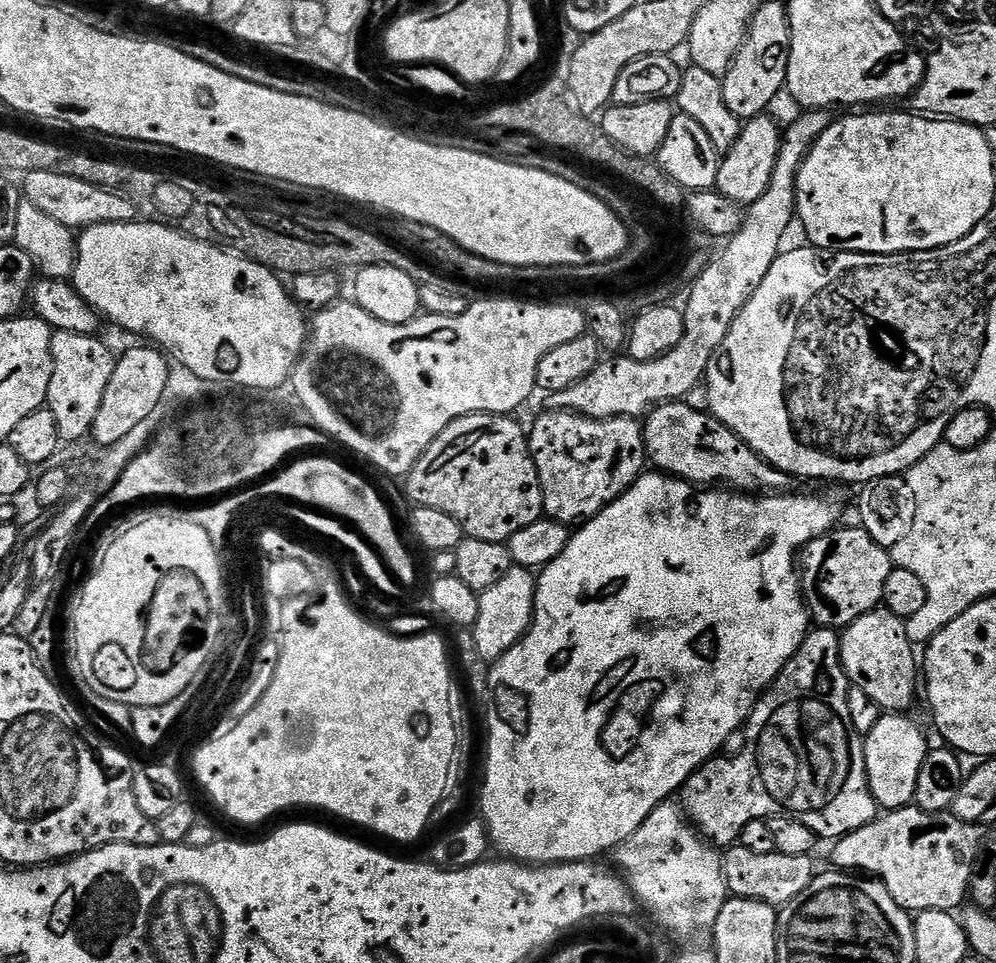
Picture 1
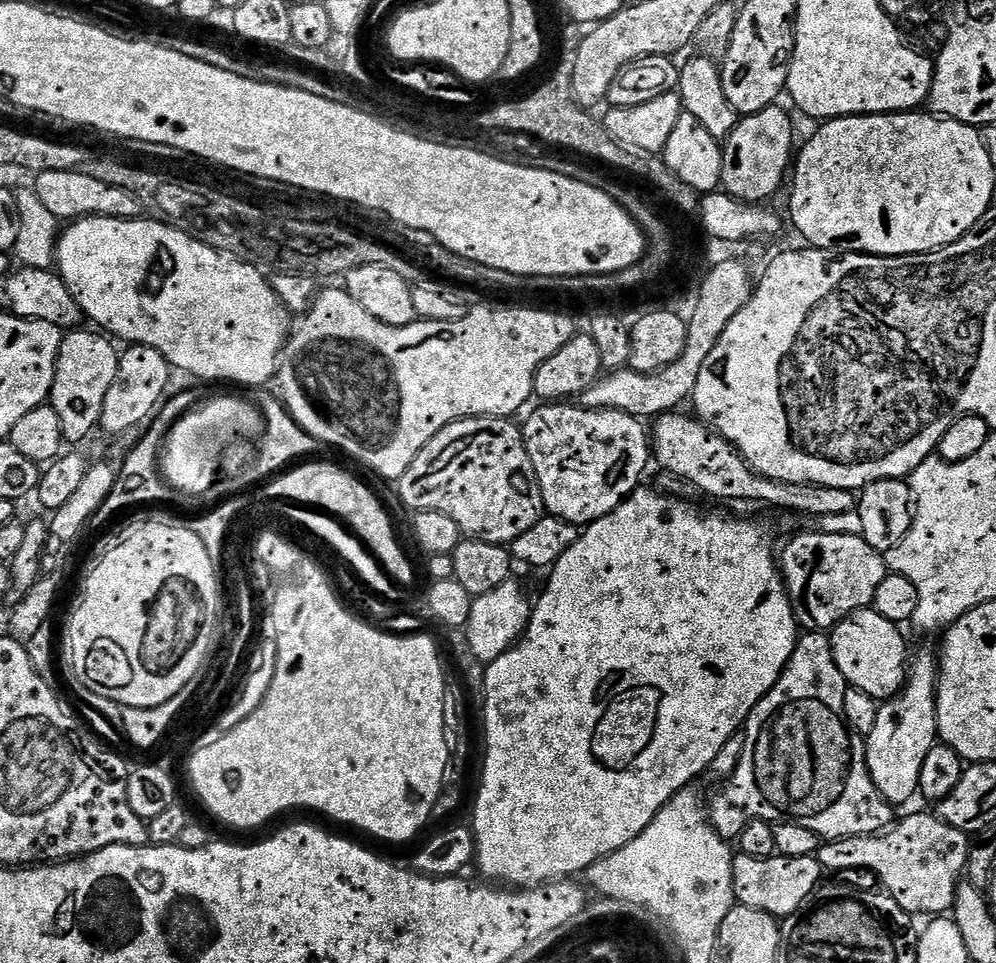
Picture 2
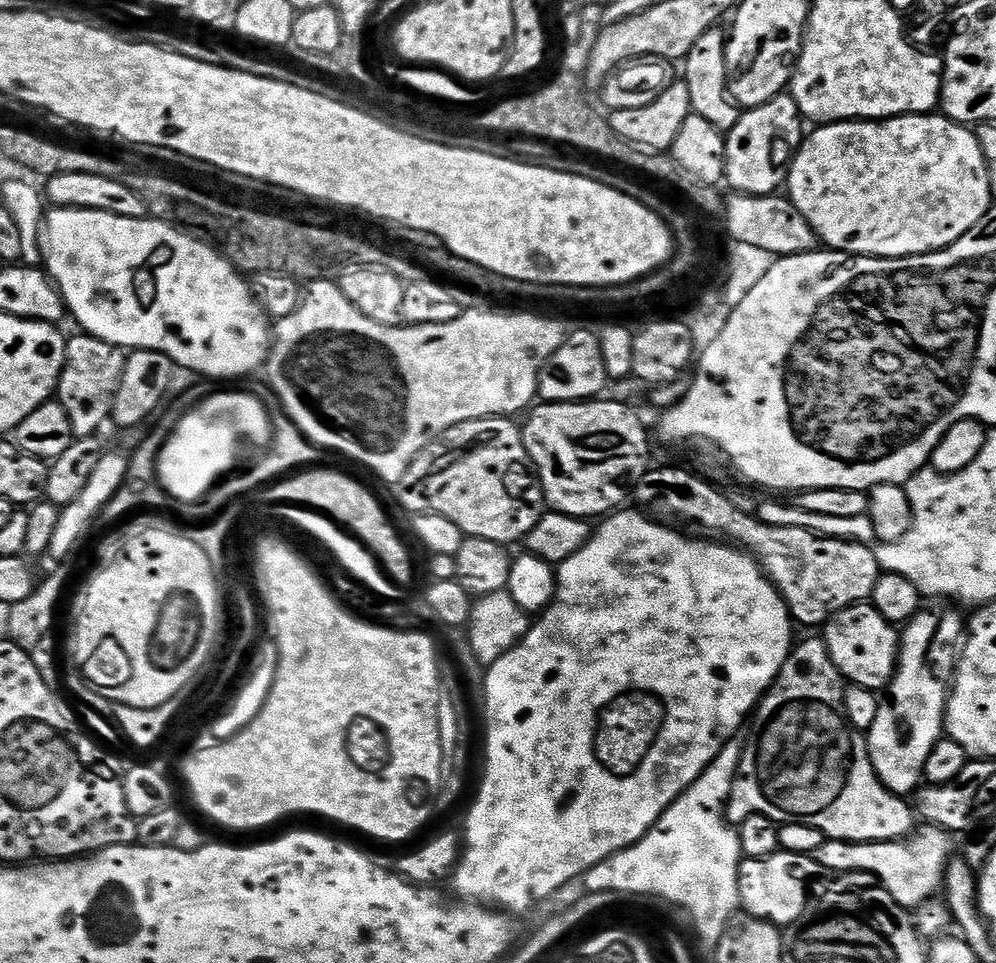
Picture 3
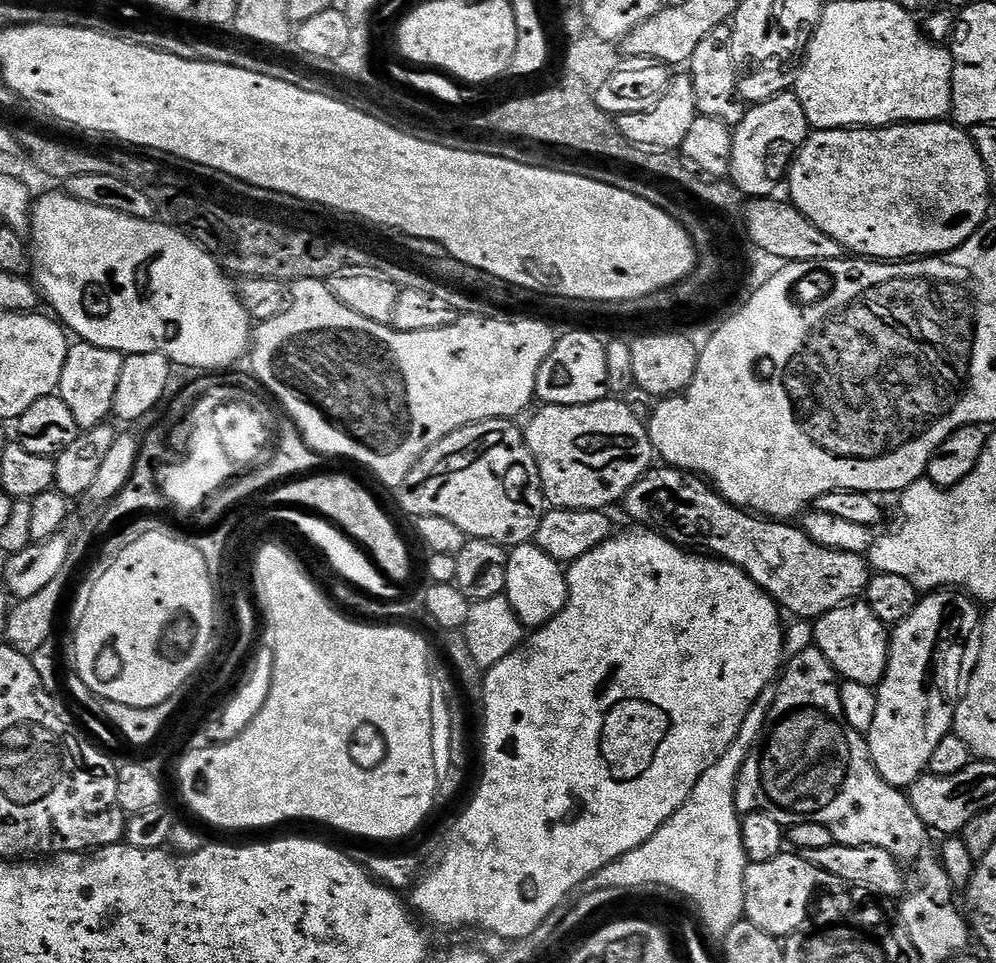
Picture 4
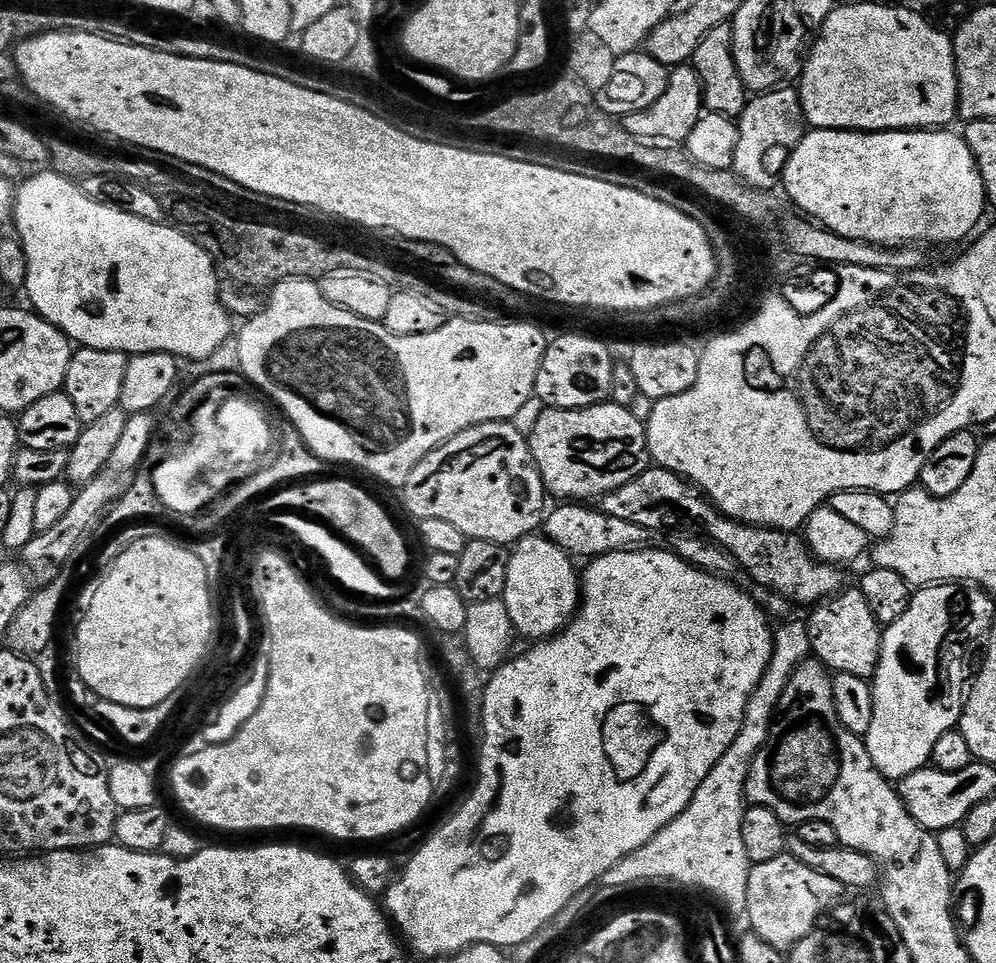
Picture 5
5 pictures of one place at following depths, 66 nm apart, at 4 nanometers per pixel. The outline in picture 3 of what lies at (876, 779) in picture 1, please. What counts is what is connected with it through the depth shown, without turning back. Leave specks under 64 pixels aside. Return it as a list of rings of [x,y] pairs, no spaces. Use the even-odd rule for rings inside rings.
[[[944,607],[948,608],[932,608],[929,612],[917,612],[916,617],[903,629],[900,636],[900,655],[896,658],[896,672],[892,675],[892,683],[886,689],[888,697],[885,695],[881,699],[878,718],[874,718],[874,726],[866,734],[868,753],[880,783],[886,785],[897,796],[907,797],[921,787],[926,758],[930,758],[930,750],[934,750],[944,732],[944,707],[948,705],[949,681],[953,679],[958,649],[966,632],[965,617],[960,617],[955,612],[955,607]]]

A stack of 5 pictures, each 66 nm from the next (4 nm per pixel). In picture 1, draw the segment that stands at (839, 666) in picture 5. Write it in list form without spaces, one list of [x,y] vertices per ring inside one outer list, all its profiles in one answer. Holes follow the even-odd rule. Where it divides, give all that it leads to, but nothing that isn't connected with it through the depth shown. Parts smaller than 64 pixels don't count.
[[[887,610],[862,614],[840,632],[840,657],[851,687],[863,690],[884,714],[904,714],[918,692],[918,652],[906,634],[904,621]]]

